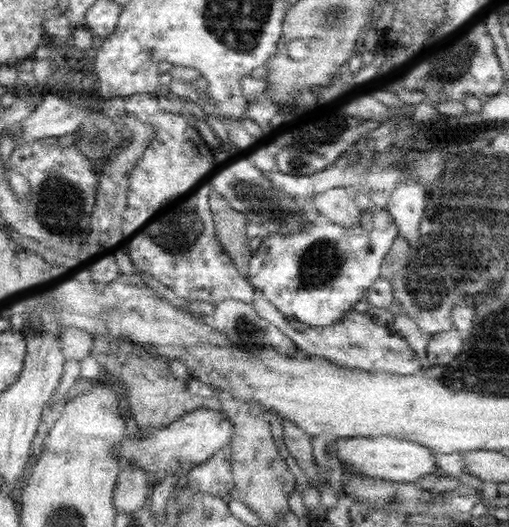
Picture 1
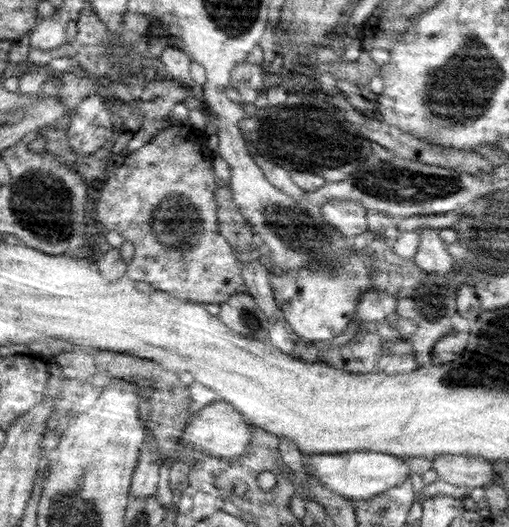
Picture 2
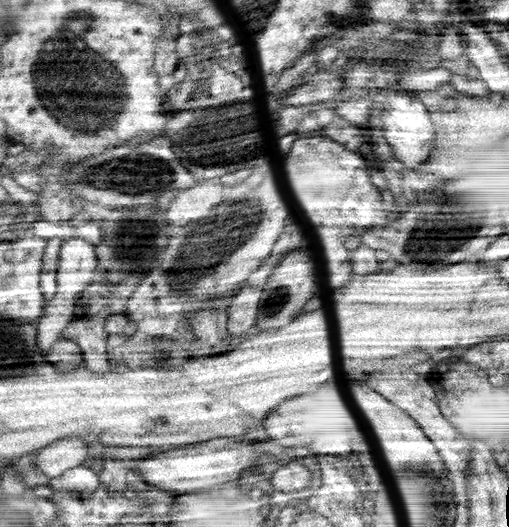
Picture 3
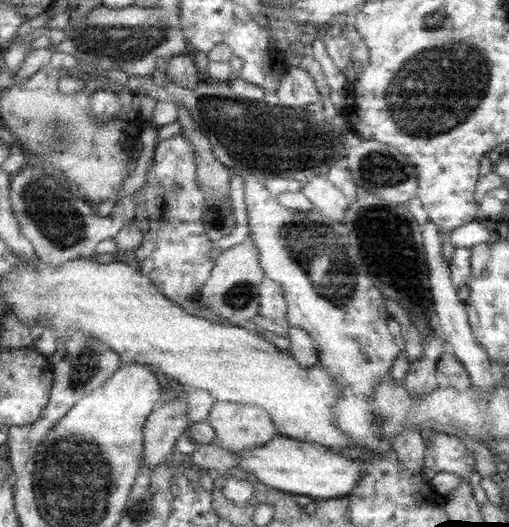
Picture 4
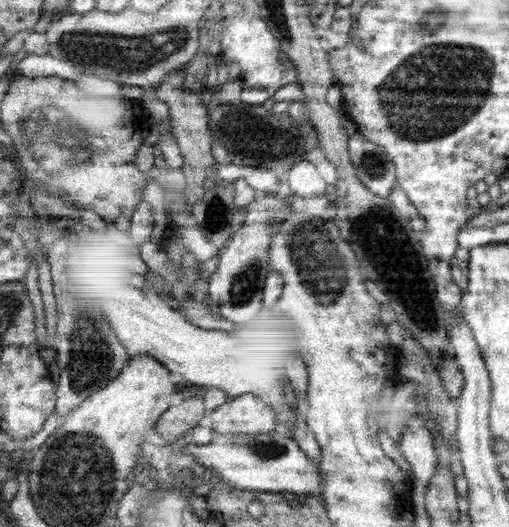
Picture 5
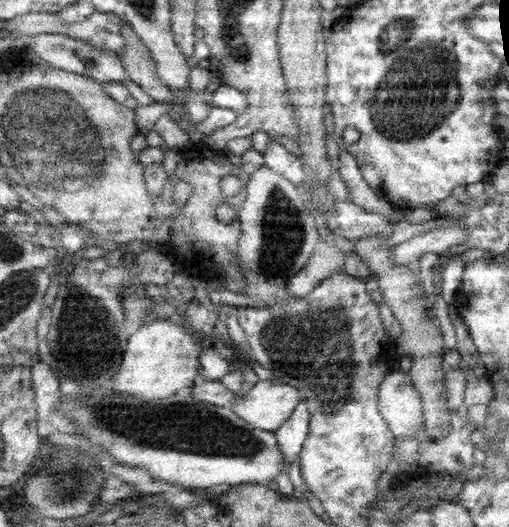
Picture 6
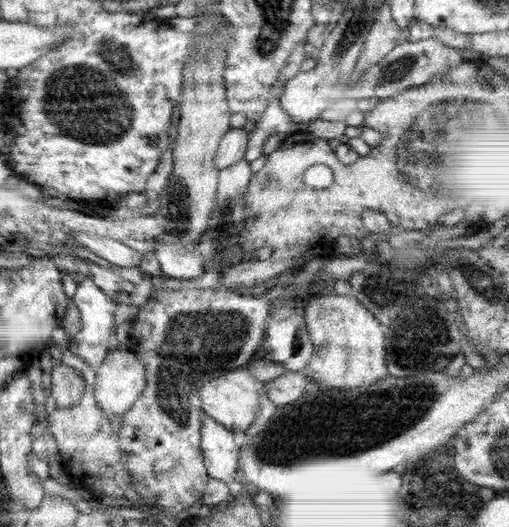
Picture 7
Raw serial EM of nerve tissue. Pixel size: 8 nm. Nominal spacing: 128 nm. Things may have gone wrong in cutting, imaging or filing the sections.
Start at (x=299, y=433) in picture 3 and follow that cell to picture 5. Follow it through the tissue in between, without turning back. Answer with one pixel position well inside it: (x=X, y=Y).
(x=244, y=415)

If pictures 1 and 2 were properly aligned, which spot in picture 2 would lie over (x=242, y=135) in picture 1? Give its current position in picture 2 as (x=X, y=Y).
(x=238, y=120)

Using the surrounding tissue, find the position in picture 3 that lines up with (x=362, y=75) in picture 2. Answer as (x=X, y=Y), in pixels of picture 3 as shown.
(x=167, y=78)

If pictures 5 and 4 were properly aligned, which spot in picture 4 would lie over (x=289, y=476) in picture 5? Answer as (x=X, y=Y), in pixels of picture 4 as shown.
(x=300, y=478)

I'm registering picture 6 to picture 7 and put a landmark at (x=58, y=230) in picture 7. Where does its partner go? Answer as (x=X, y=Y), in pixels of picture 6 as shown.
(x=450, y=237)

